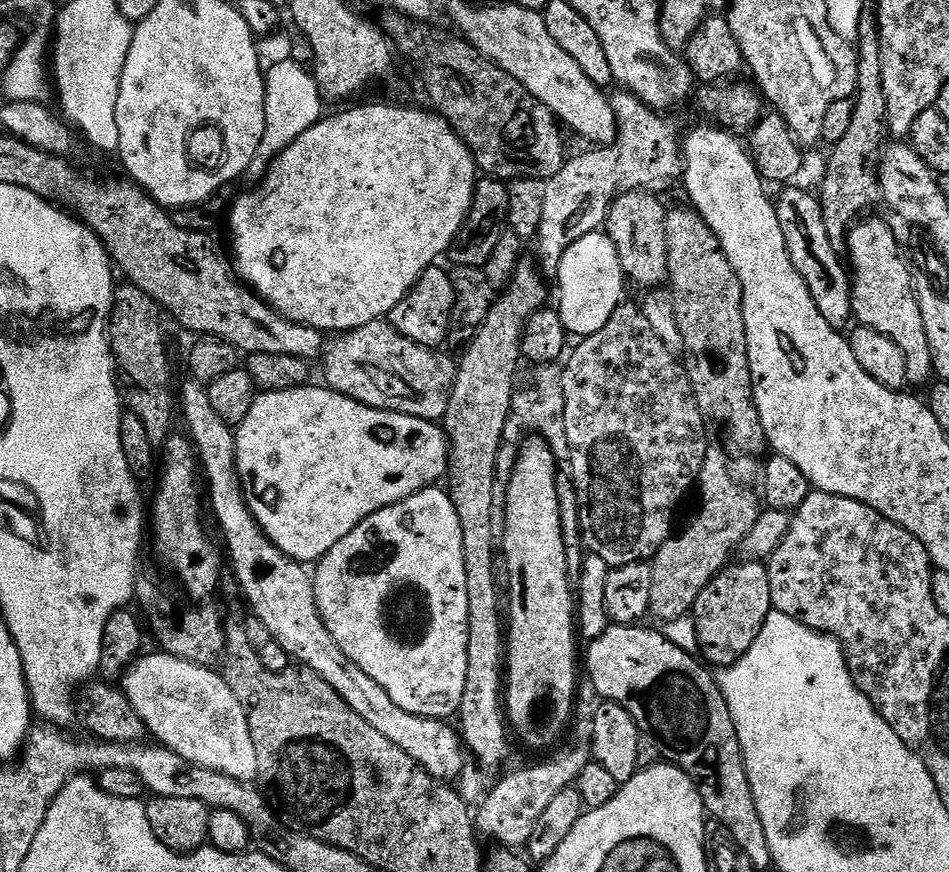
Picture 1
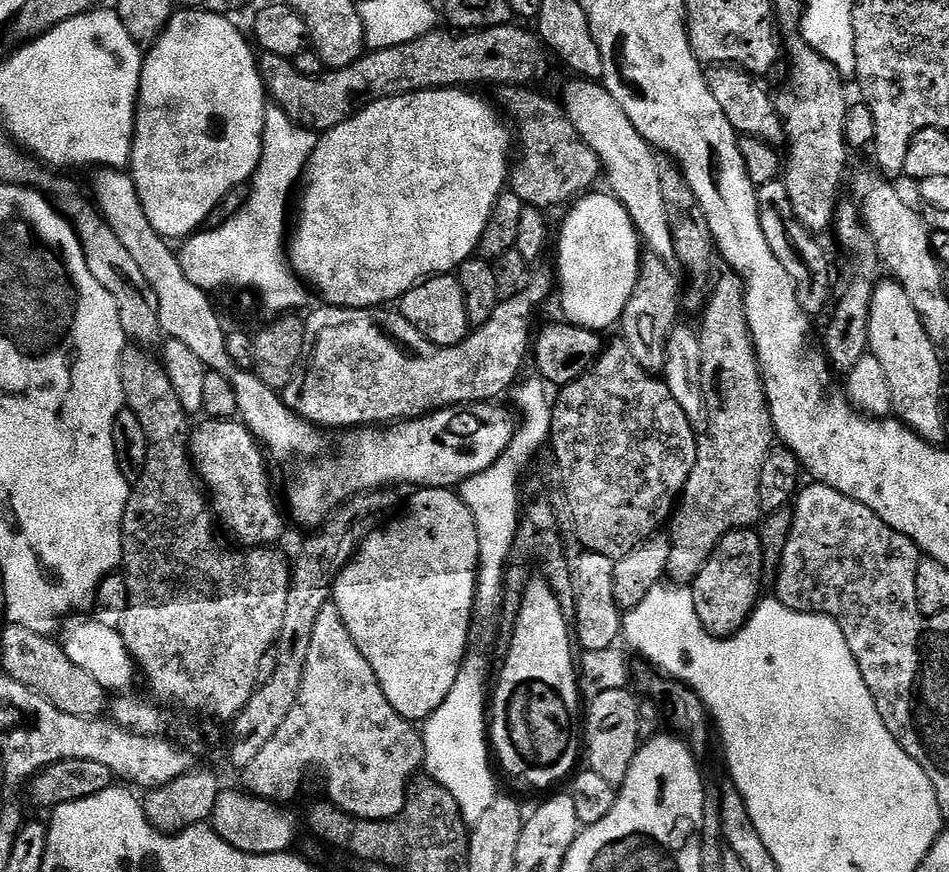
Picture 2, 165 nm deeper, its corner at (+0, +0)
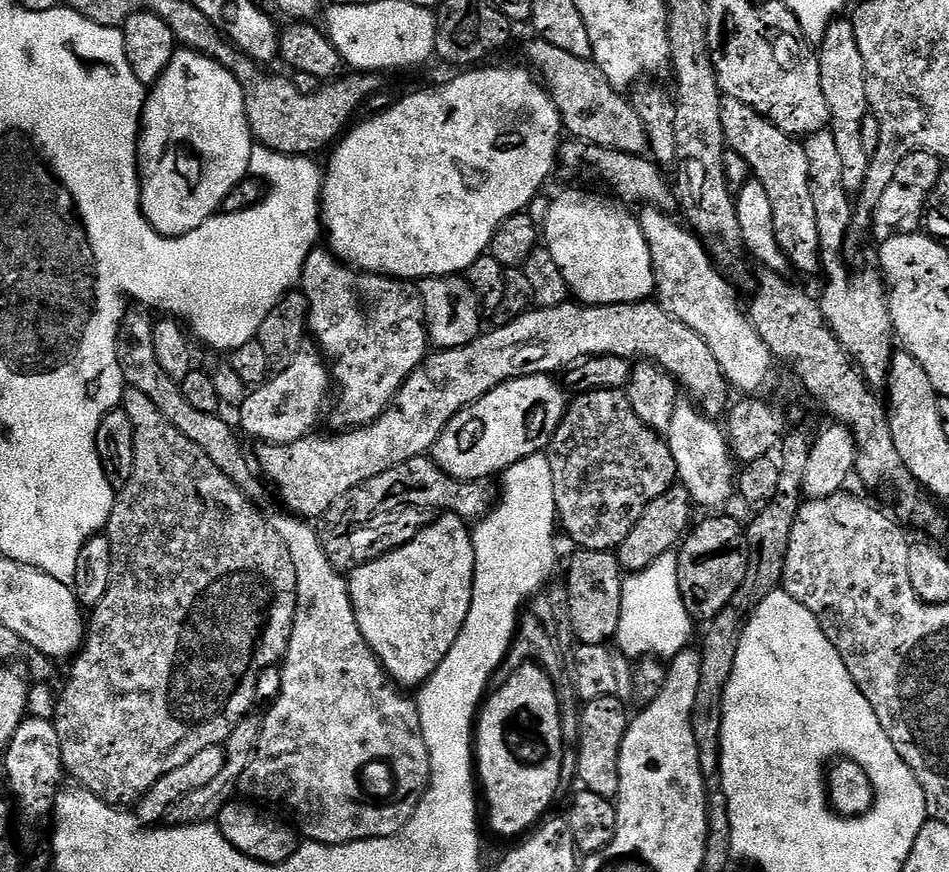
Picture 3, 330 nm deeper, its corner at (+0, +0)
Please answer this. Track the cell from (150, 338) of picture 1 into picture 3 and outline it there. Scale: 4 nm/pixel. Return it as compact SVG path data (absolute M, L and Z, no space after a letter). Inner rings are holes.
M125 387L122 407L126 418L130 418L130 426L134 426L134 474L130 474L130 482L126 482L126 486L117 491L116 501L108 519L106 535L110 538L110 554L112 555L110 590L106 590L106 598L102 598L102 602L98 602L98 606L91 609L90 619L86 624L86 643L75 657L74 663L76 665L73 666L72 677L69 678L68 685L64 688L64 697L56 704L54 723L58 730L58 743L62 746L62 762L65 773L71 779L73 776L76 779L73 781L79 787L90 790L95 796L105 800L107 804L132 806L139 801L141 796L146 794L146 790L150 790L150 786L154 786L154 782L158 782L158 778L162 778L162 774L170 774L170 770L178 770L178 766L190 762L190 758L194 758L194 754L199 754L201 750L223 745L224 741L230 738L234 726L238 726L238 722L245 720L253 711L252 704L257 703L258 674L262 674L262 670L267 668L277 667L283 661L284 655L288 653L288 643L296 617L296 575L294 574L294 562L290 562L290 553L286 551L286 545L282 543L282 538L278 538L278 534L274 534L271 523L266 519L266 516L263 516L256 509L259 507L249 500L238 486L234 486L234 482L230 482L230 478L226 478L226 474L222 474L222 470L218 470L218 466L214 466L214 462L210 462L210 458L206 458L206 454L202 454L202 450L198 450L198 446L194 446L194 442L190 442L190 438L186 438L186 434L182 434L182 430L170 426L170 422L166 422L166 418L162 414L162 410L158 410L158 406L154 406L154 402L150 402L150 398L146 398L146 394L142 394L142 390Z

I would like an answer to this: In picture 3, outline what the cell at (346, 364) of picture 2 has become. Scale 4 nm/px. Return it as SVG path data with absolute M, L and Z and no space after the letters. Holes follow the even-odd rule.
M301 350L290 362L290 366L279 369L266 383L253 387L244 397L244 403L239 405L240 424L244 427L245 437L253 436L256 442L266 444L289 444L298 442L309 435L324 408L324 403L330 400L330 368L325 357L319 351Z

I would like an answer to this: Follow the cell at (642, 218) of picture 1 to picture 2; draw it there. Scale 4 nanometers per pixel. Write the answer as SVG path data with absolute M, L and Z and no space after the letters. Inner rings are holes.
M648 254L641 259L634 294L630 302L626 302L626 310L618 325L618 332L624 335L621 336L622 342L630 350L630 354L634 354L638 366L653 374L663 373L667 340L681 319L679 316L680 304L682 308L682 292L680 296L680 286L668 267L670 267L669 261L663 260L661 256Z

